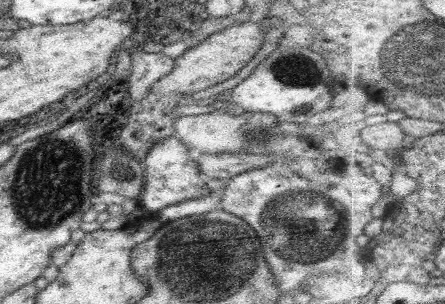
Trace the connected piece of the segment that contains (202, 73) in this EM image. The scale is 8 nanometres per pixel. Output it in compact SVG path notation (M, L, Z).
M255 18L212 33L206 40L196 46L190 46L182 56L176 58L176 64L172 70L164 75L164 78L156 80L149 90L166 95L192 94L232 78L260 50L264 44L267 29Z

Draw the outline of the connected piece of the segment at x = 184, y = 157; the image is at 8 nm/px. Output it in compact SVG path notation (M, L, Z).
M176 135L166 138L166 142L162 140L162 142L154 144L148 150L143 164L145 166L145 181L138 200L140 206L144 207L145 213L156 213L168 206L199 199L212 193L206 187L207 179L200 172L195 155Z

